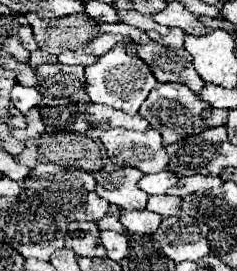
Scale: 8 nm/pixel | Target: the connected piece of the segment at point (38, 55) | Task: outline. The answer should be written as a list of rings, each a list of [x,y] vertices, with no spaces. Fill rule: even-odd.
[[[43,49],[33,51],[33,53],[31,53],[31,59],[29,59],[29,65],[33,65],[33,69],[35,69],[35,67],[39,67],[39,65],[43,65],[43,63],[57,63],[57,57],[55,57],[55,55],[49,55],[49,53],[43,51]]]

